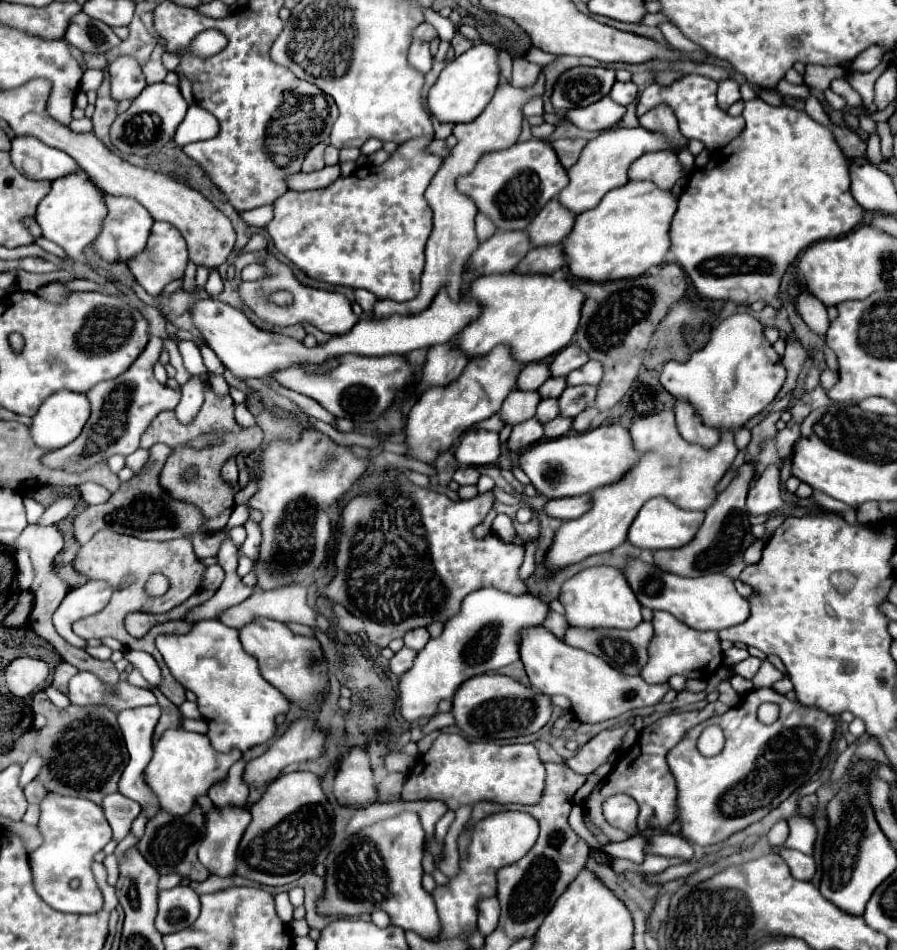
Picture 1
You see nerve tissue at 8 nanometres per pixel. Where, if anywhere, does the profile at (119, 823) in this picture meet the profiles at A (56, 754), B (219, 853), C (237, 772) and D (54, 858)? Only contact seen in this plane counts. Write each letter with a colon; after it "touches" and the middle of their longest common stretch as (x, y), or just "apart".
A: touches (108, 795)
B: apart
C: apart
D: touches (107, 821)

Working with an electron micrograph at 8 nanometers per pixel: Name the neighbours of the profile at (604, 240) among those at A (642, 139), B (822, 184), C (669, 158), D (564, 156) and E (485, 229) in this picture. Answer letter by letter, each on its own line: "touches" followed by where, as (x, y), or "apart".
A: touches (603, 198)
B: touches (670, 223)
C: touches (651, 183)
D: apart
E: apart

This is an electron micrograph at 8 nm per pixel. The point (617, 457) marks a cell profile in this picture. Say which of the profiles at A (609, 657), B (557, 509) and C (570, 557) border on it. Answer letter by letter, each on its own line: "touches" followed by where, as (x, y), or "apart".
A: apart
B: touches (569, 497)
C: touches (628, 471)

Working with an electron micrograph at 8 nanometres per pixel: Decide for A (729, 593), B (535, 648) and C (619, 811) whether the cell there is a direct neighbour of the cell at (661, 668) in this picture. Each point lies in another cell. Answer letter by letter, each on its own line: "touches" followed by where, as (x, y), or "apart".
A: touches (685, 623)
B: touches (650, 683)
C: apart

